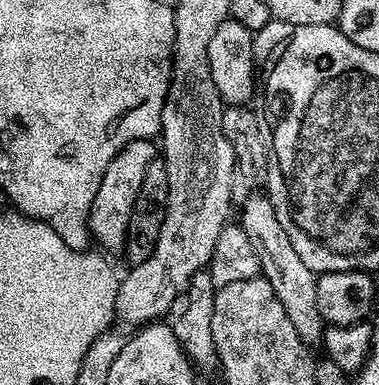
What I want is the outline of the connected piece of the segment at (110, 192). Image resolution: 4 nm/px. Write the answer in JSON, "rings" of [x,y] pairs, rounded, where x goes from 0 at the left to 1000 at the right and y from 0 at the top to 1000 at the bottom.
{"rings":[[[367,358],[332,374],[332,384],[322,384],[322,395],[311,395],[311,405],[301,405],[301,416],[290,416],[290,436],[280,436],[280,447],[269,447],[269,478],[259,478],[248,530],[237,530],[237,551],[227,569],[230,605],[248,621],[251,636],[256,629],[266,639],[256,639],[266,652],[325,652],[354,519],[364,519],[364,488],[375,488],[385,436],[406,418],[414,400],[417,379],[404,361]]]}

